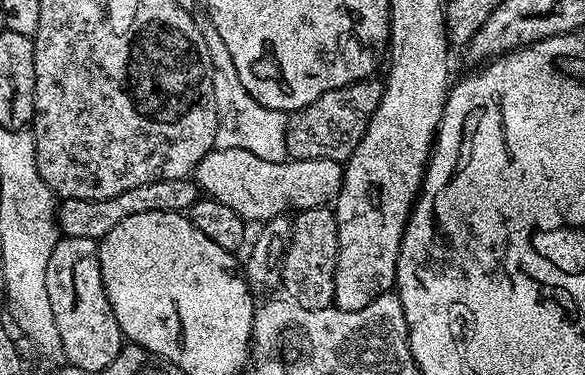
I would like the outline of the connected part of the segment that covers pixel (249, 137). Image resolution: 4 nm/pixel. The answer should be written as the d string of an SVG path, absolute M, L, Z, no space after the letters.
M207 18L198 19L197 25L203 34L203 42L207 42L207 54L211 54L213 93L217 111L216 147L251 150L251 154L259 154L259 158L264 158L267 162L284 162L289 156L289 116L255 102L255 98L251 98L251 94L247 94L247 90L243 88L243 82L239 82L239 70L235 70L235 62L231 62L227 45L224 44L223 38L219 38L219 30L215 30L215 26Z

